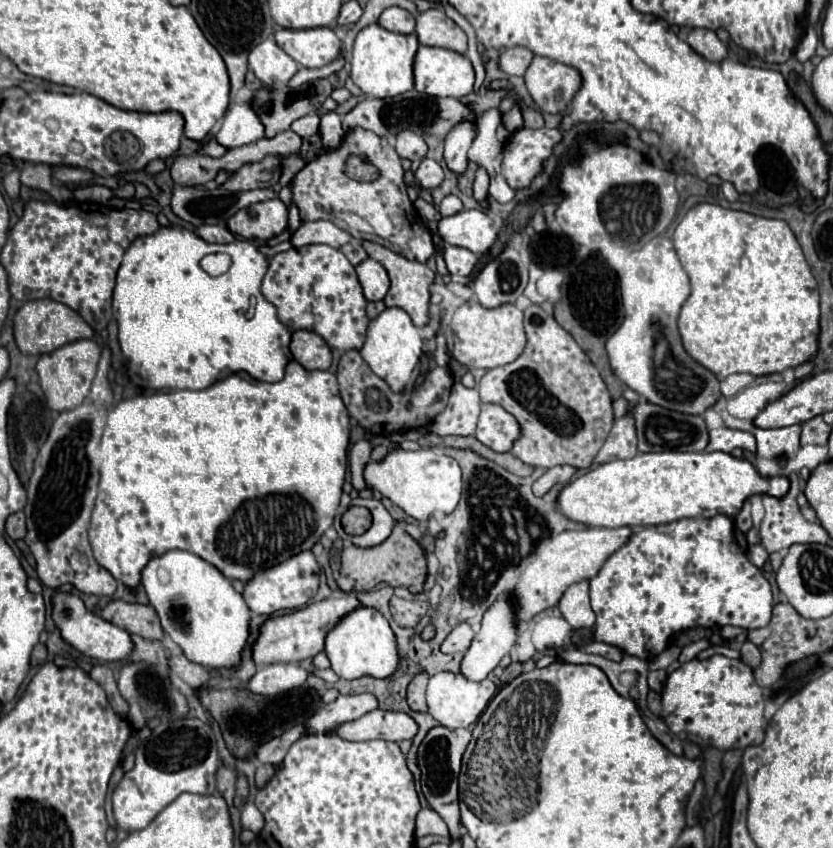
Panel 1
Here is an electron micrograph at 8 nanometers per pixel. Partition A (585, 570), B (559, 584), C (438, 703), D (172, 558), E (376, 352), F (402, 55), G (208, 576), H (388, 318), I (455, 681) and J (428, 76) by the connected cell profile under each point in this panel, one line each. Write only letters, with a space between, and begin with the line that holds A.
A B
C I
D G
E H
F
J

